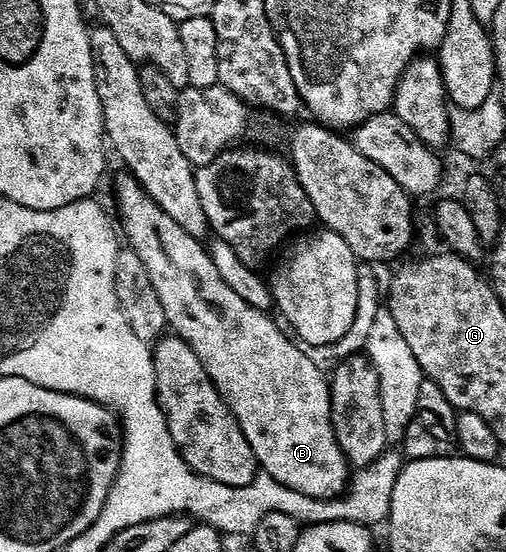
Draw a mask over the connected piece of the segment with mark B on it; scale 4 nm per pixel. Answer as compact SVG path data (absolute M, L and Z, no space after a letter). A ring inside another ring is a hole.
M129 173L121 174L114 179L114 199L118 202L118 215L122 218L121 234L128 247L135 251L147 267L152 289L163 305L169 330L183 339L204 365L214 388L244 433L257 466L280 485L310 498L330 499L343 494L352 471L333 433L327 376L322 376L321 369L305 355L307 352L285 330L282 332L269 319L271 316L267 312L256 310L248 305L248 301L236 297L232 289L228 289L209 250L184 229L180 229L180 225L176 225L176 221L172 221L172 217L168 217L160 205L156 205L153 197L138 184L138 178Z

